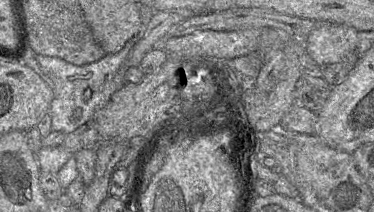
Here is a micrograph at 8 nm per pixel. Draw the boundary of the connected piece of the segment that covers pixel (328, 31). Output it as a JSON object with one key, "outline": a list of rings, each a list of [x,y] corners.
{"outline":[[[317,22],[317,26],[309,33],[304,40],[307,53],[321,67],[334,64],[347,58],[349,55],[356,52],[358,31],[352,27],[339,25],[331,22]]]}

